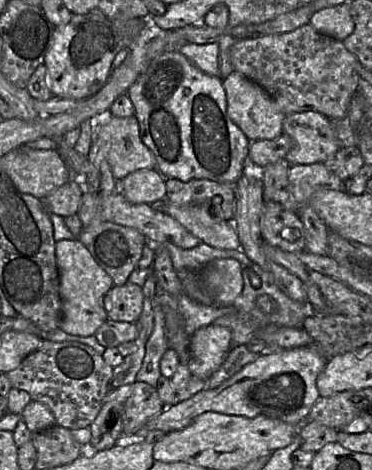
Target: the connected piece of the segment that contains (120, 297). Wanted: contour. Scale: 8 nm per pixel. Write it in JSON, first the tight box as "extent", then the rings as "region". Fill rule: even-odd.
{"extent":[105,282,142,323],"region":[[[130,282],[114,285],[105,300],[106,314],[112,321],[136,323],[142,308],[142,288]]]}

